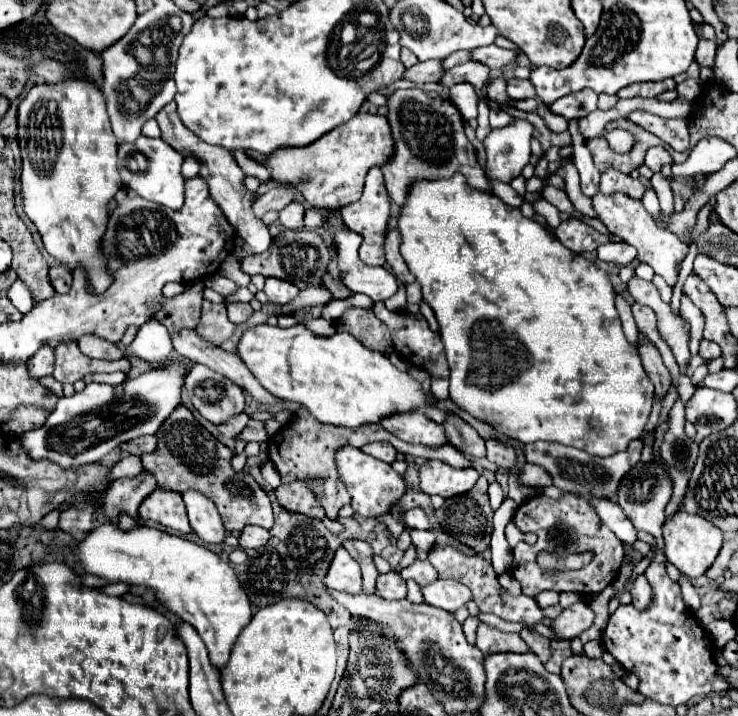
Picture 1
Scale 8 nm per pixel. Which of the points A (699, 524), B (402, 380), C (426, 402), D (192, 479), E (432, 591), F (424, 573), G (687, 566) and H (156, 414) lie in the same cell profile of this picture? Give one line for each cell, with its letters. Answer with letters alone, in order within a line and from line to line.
A G
B C
D
E
F
H

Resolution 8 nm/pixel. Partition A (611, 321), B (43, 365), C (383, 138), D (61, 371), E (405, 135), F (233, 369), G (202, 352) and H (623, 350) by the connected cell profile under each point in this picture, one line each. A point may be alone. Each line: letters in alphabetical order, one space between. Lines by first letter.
A H
B
C
D
E
F G

